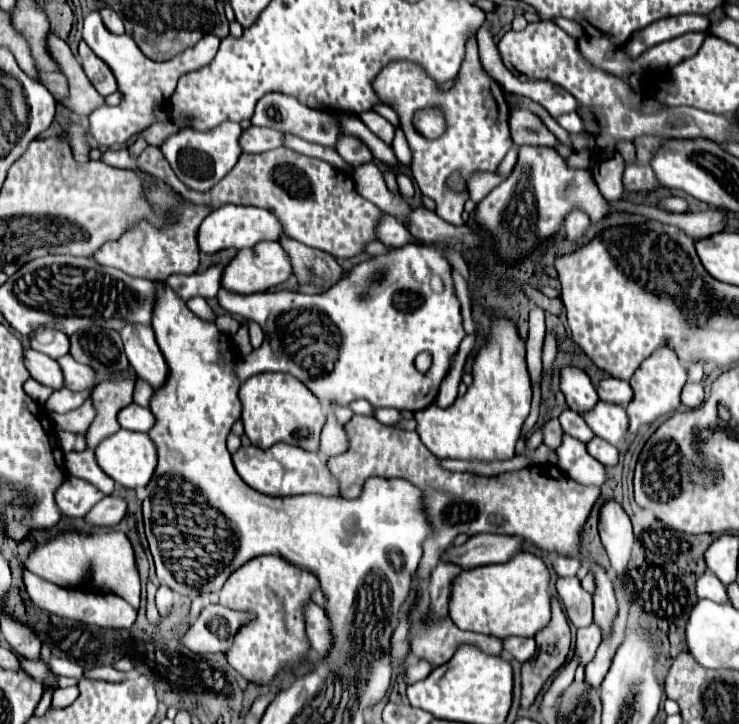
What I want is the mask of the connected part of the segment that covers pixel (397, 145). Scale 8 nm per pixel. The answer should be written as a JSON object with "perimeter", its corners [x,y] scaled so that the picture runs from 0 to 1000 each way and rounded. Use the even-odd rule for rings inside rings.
{"perimeter":[[[537,174],[535,177],[535,191],[532,191],[532,210],[535,210],[535,215],[540,218],[540,224],[545,227],[545,229],[553,229],[553,224],[556,224],[556,207],[553,207],[553,202],[551,202],[551,193],[548,193],[548,188],[545,188],[545,180]]]}

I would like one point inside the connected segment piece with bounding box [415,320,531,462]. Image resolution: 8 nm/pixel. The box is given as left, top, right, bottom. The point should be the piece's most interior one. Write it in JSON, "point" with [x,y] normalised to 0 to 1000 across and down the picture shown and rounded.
{"point":[655,587]}

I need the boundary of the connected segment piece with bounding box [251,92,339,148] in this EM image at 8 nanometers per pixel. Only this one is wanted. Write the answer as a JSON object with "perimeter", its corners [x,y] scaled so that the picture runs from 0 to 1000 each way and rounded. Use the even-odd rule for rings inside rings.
{"perimeter":[[[378,127],[359,130],[348,141],[340,169],[342,169],[342,174],[361,174],[361,177],[372,177],[380,182],[394,182],[415,196],[426,196],[426,199],[434,199],[442,204],[453,204],[453,196],[459,193],[459,174],[453,166],[448,166],[448,160],[442,155],[432,155],[418,146],[410,146],[391,130],[378,130]]]}

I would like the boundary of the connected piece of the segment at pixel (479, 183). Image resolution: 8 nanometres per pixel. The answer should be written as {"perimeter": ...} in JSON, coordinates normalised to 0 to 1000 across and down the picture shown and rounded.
{"perimeter":[[[643,240],[635,246],[635,262],[637,262],[637,276],[651,279],[670,257],[675,257],[681,249],[686,249],[689,240]]]}

